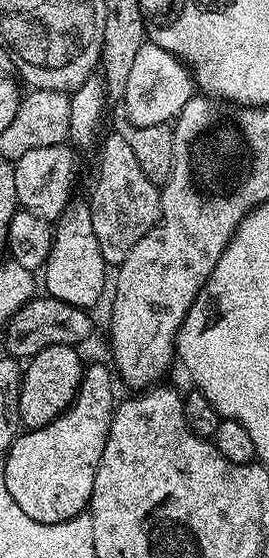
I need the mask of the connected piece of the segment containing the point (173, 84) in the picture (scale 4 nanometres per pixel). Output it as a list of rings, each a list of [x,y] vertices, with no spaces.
[[[145,43],[133,58],[129,83],[125,83],[121,104],[127,112],[128,119],[132,121],[130,124],[140,129],[174,122],[192,96],[193,78],[182,60],[174,57],[167,49]]]

